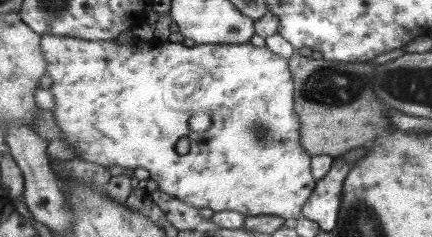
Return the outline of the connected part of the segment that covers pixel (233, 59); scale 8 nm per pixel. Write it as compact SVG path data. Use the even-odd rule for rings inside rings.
M43 34L41 49L46 57L47 75L51 79L51 86L48 90L53 95L53 119L55 119L59 133L64 135L65 143L73 149L75 158L102 165L104 168L108 168L110 165L133 170L141 167L149 172L148 178L155 181L162 193L178 198L178 201L186 202L197 210L207 207L214 213L231 211L244 217L277 216L282 217L283 220L289 218L297 220L301 216L310 194L314 192L316 182L310 172L310 154L303 149L301 144L301 122L294 110L294 93L291 92L293 84L286 59L277 56L265 46L253 46L250 42L231 45L195 44L188 47L177 42L157 41L154 37L146 42L133 37L129 42L120 44L115 40L89 41L83 40L83 38ZM195 113L207 113L211 117L211 125L207 131L199 131L199 133L191 135L187 129L187 121ZM181 137L185 137L189 141L189 150L183 155L175 153L175 143Z

